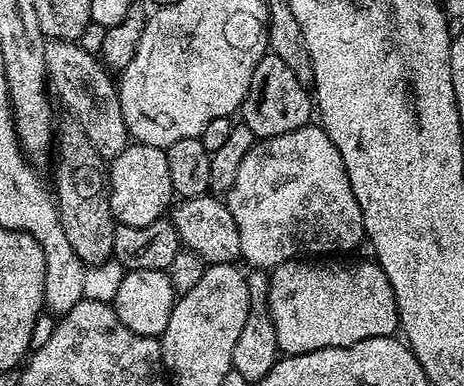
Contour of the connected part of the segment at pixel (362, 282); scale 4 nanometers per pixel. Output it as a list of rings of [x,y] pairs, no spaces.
[[[294,259],[279,263],[269,273],[269,314],[271,323],[275,325],[275,339],[278,350],[282,354],[292,355],[295,353],[310,353],[320,349],[334,349],[335,347],[351,347],[363,339],[375,339],[376,337],[392,337],[398,332],[397,304],[395,303],[395,291],[391,291],[391,283],[380,265],[373,259],[356,259],[346,265],[340,265],[337,259]]]

